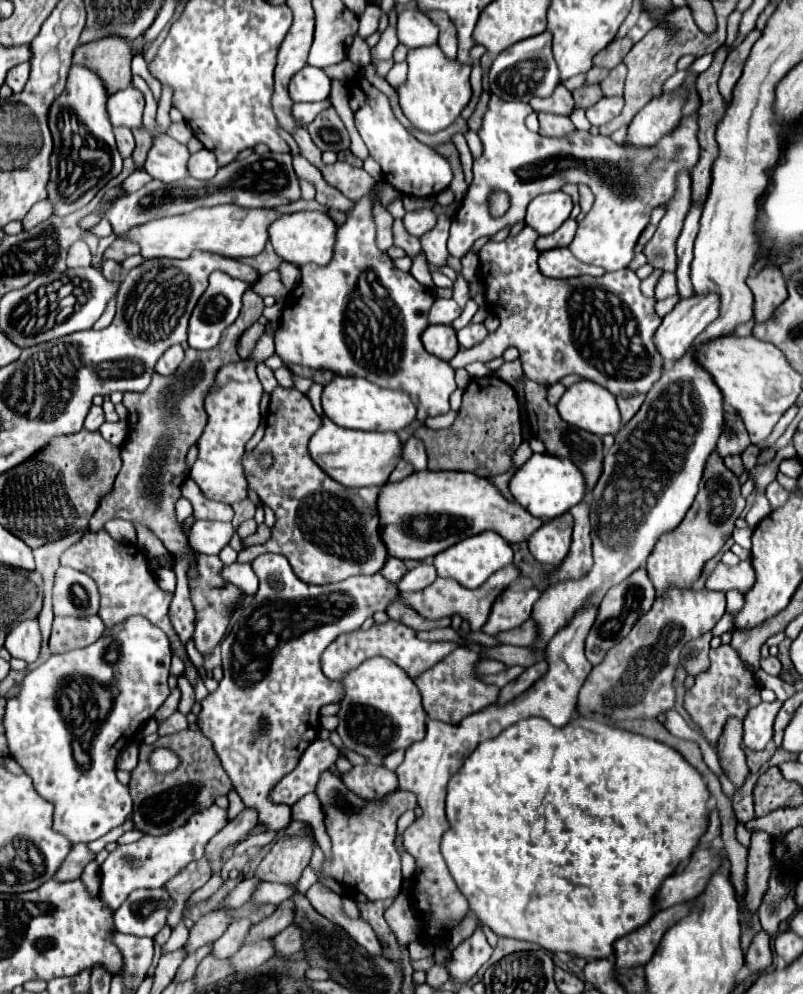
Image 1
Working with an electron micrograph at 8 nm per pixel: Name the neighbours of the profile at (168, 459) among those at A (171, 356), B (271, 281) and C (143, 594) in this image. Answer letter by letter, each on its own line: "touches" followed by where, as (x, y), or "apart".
A: touches (176, 370)
B: touches (257, 292)
C: touches (95, 531)

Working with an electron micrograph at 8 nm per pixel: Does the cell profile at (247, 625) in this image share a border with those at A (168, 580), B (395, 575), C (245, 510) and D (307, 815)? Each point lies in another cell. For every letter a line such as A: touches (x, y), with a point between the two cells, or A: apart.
A: apart
B: touches (387, 579)
C: apart
D: touches (291, 812)

